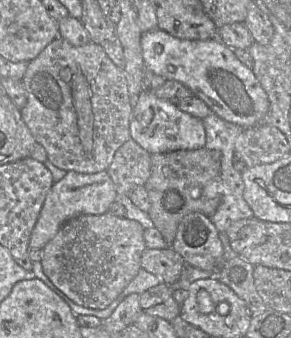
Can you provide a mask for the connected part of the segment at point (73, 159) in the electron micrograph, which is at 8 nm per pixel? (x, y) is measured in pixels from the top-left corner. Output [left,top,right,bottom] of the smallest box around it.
[20,37,132,173]

